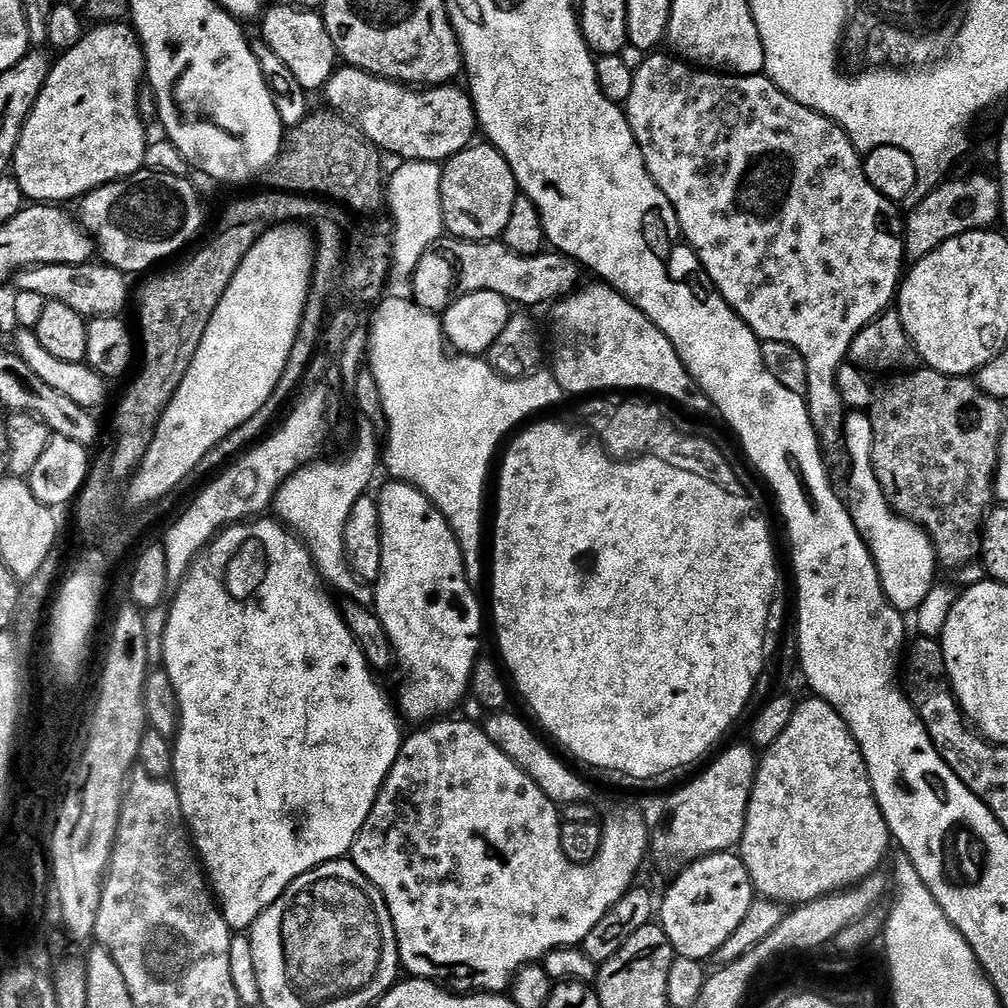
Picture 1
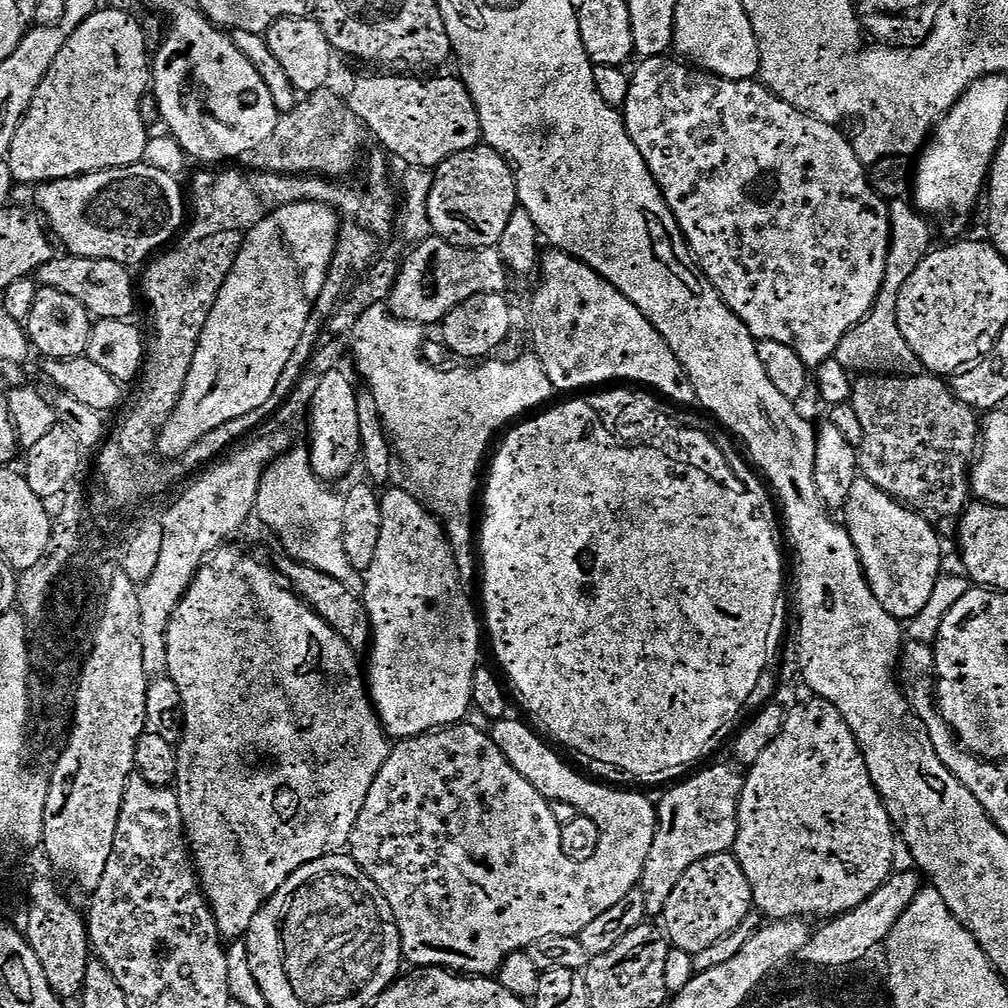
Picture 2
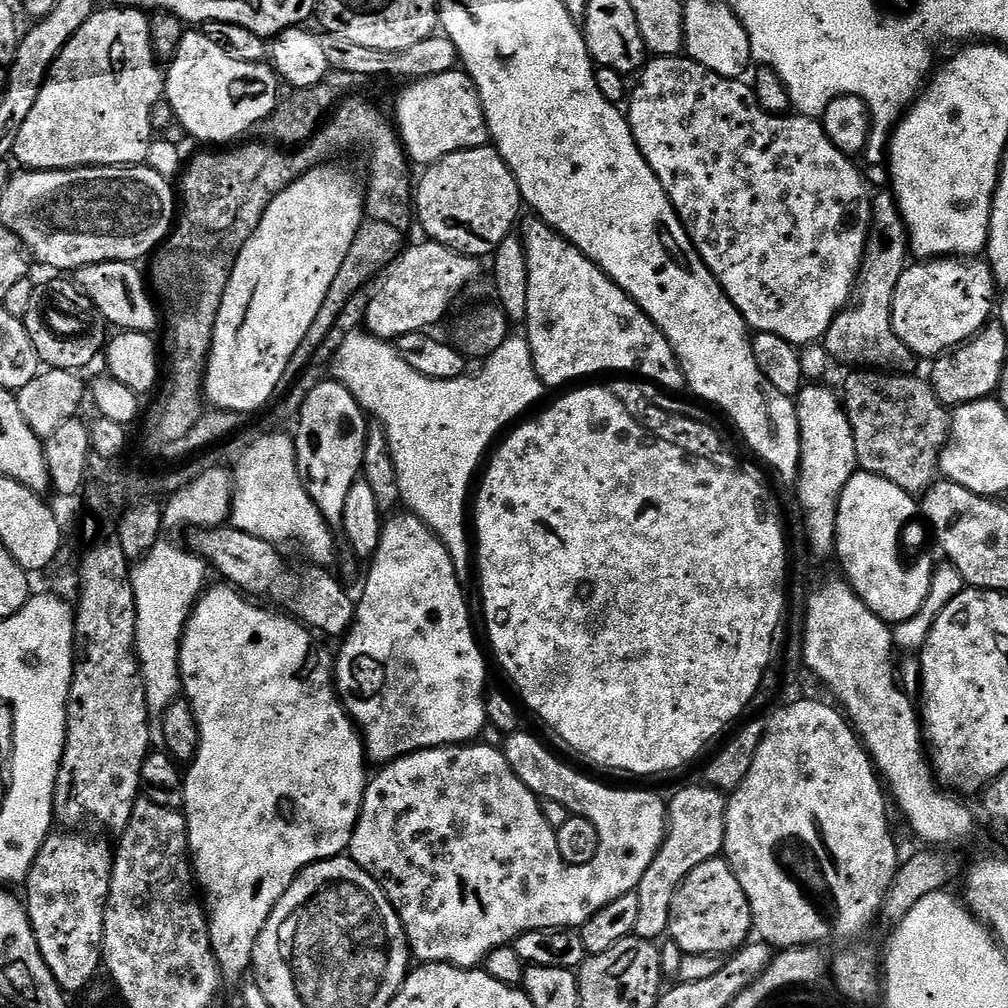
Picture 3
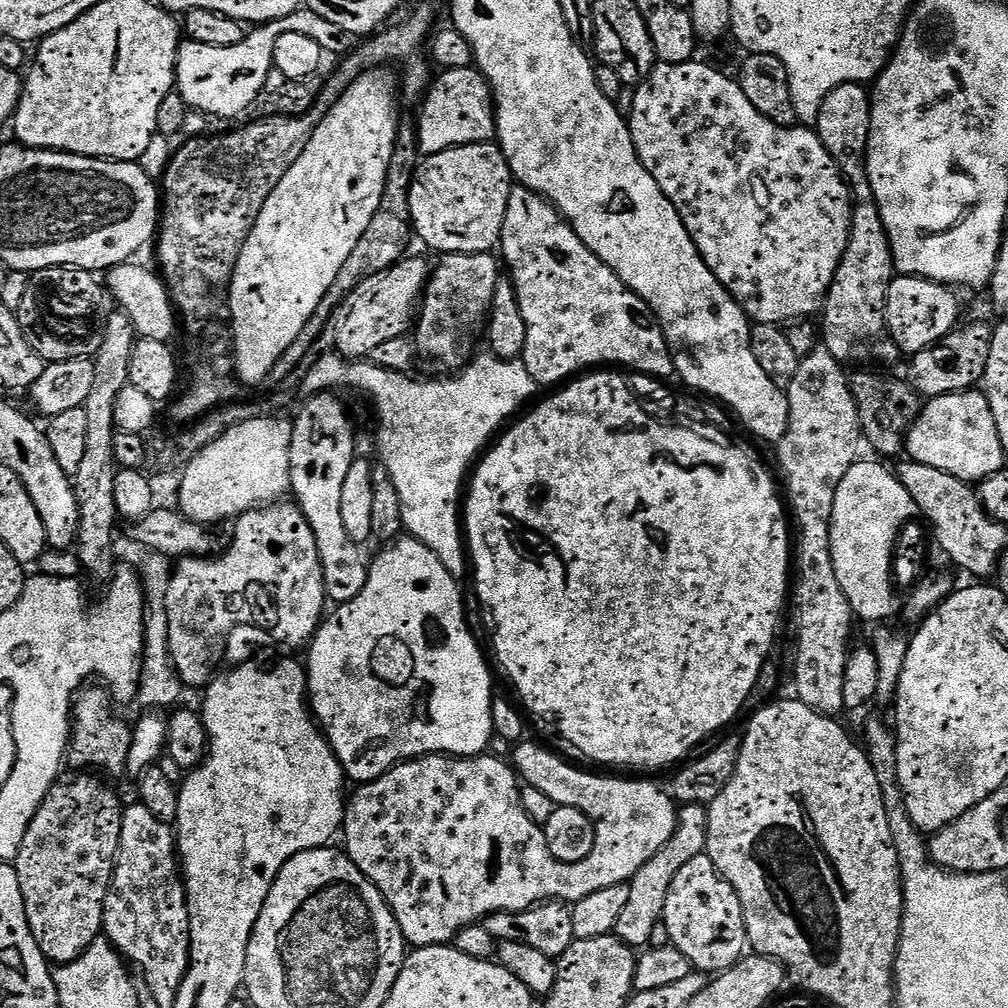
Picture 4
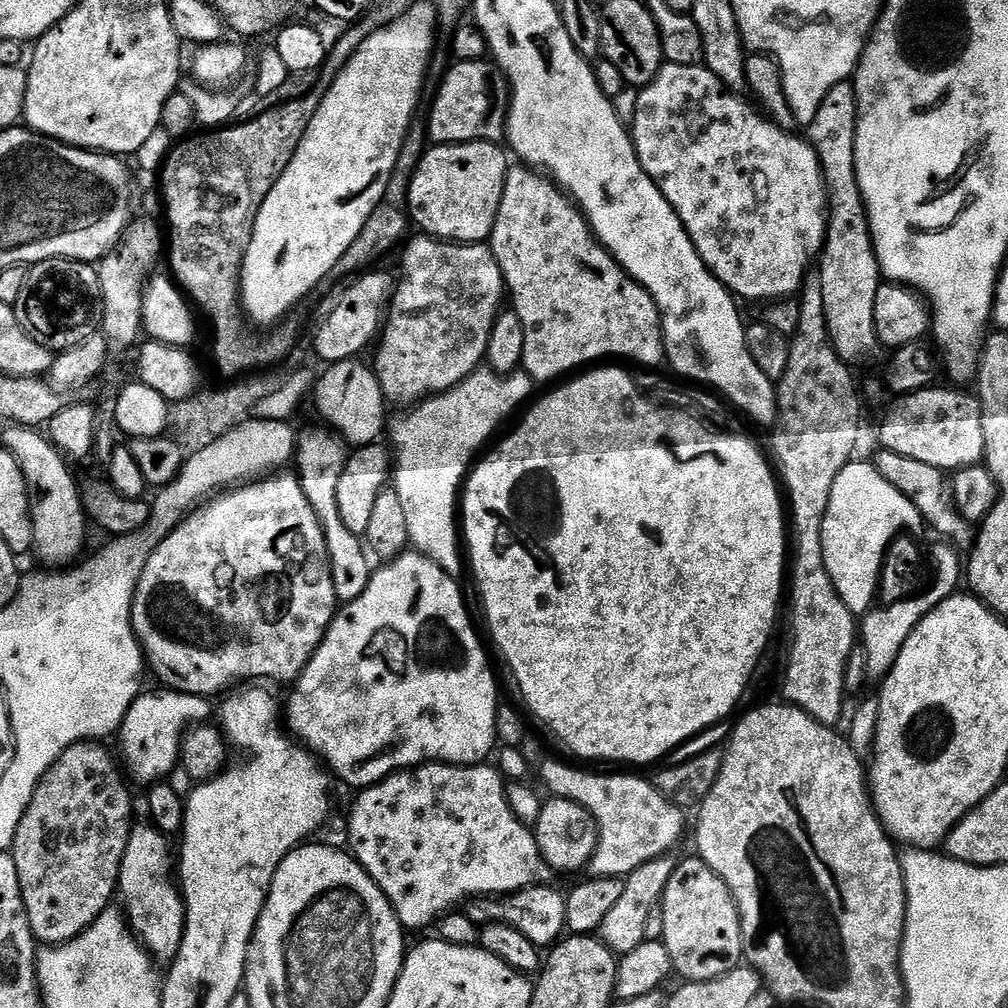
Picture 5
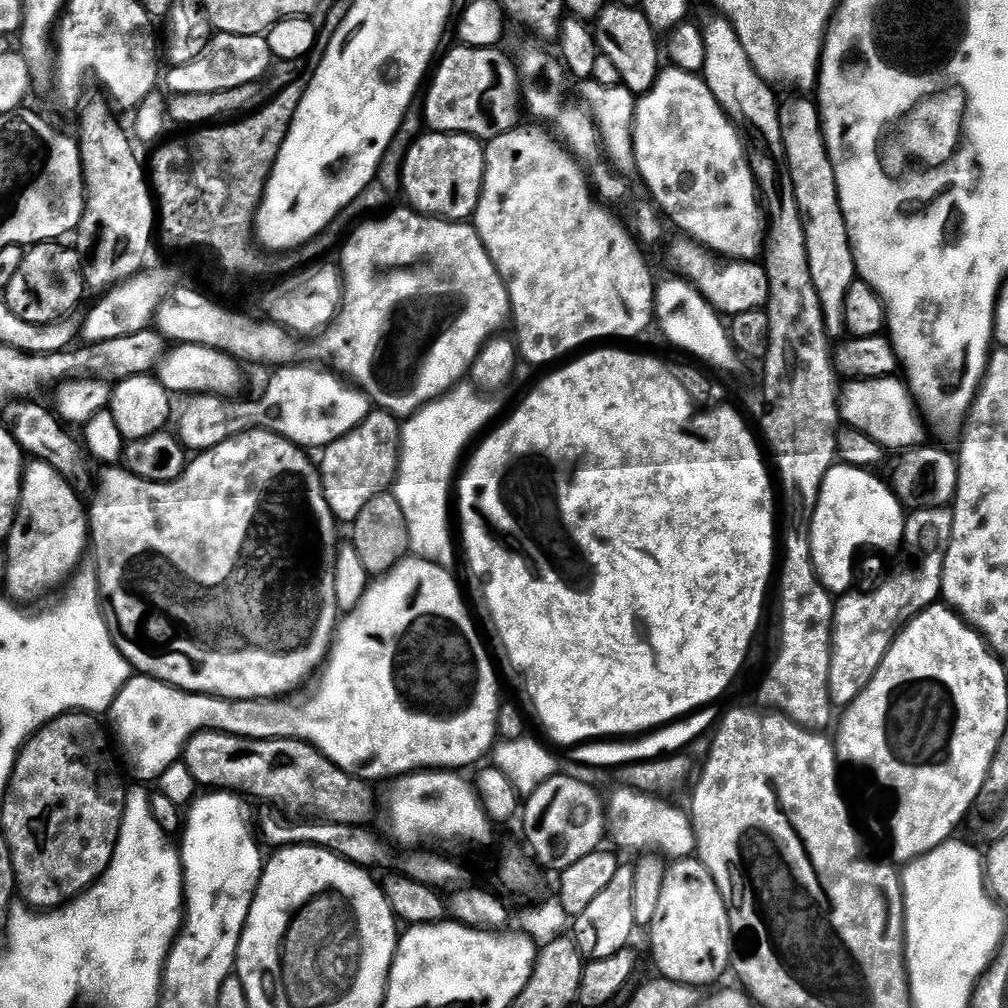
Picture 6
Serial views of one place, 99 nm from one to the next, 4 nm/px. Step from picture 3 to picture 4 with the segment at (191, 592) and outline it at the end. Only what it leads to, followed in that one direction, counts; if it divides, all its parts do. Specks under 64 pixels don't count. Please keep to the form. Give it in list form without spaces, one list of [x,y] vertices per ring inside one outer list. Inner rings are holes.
[[[118,536],[113,540],[112,556],[115,561],[139,570],[148,609],[144,628],[143,668],[139,680],[137,701],[146,707],[144,708],[146,710],[164,710],[160,708],[175,707],[176,705],[174,704],[179,700],[182,691],[184,691],[184,685],[172,666],[168,646],[168,623],[164,619],[161,610],[166,586],[169,584],[171,576],[171,561],[169,557],[153,553],[148,547],[142,546],[141,543],[127,536]]]

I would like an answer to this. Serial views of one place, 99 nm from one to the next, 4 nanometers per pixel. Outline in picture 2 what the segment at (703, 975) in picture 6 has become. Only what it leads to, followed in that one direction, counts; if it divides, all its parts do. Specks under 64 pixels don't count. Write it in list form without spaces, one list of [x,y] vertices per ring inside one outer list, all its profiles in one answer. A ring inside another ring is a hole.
[[[722,851],[716,853],[715,856],[703,856],[701,860],[696,860],[689,866],[688,869],[678,878],[678,882],[674,886],[674,890],[670,894],[670,898],[666,902],[666,906],[664,907],[664,914],[662,917],[663,927],[666,929],[666,935],[671,941],[673,945],[676,944],[681,948],[684,952],[704,952],[707,948],[712,948],[716,943],[719,942],[723,936],[728,936],[732,931],[735,930],[736,927],[739,926],[740,923],[743,922],[744,919],[748,916],[748,911],[753,911],[754,905],[752,902],[752,887],[750,886],[750,882],[746,878],[746,874],[742,870],[742,866],[736,860],[735,855],[729,854],[727,851]]]

